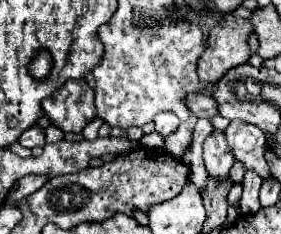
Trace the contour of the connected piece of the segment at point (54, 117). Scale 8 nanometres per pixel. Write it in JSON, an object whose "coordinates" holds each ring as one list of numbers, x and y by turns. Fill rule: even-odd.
{"coordinates":[[70,79,42,101,42,111,64,133,82,133,96,119,94,91,84,79]]}

